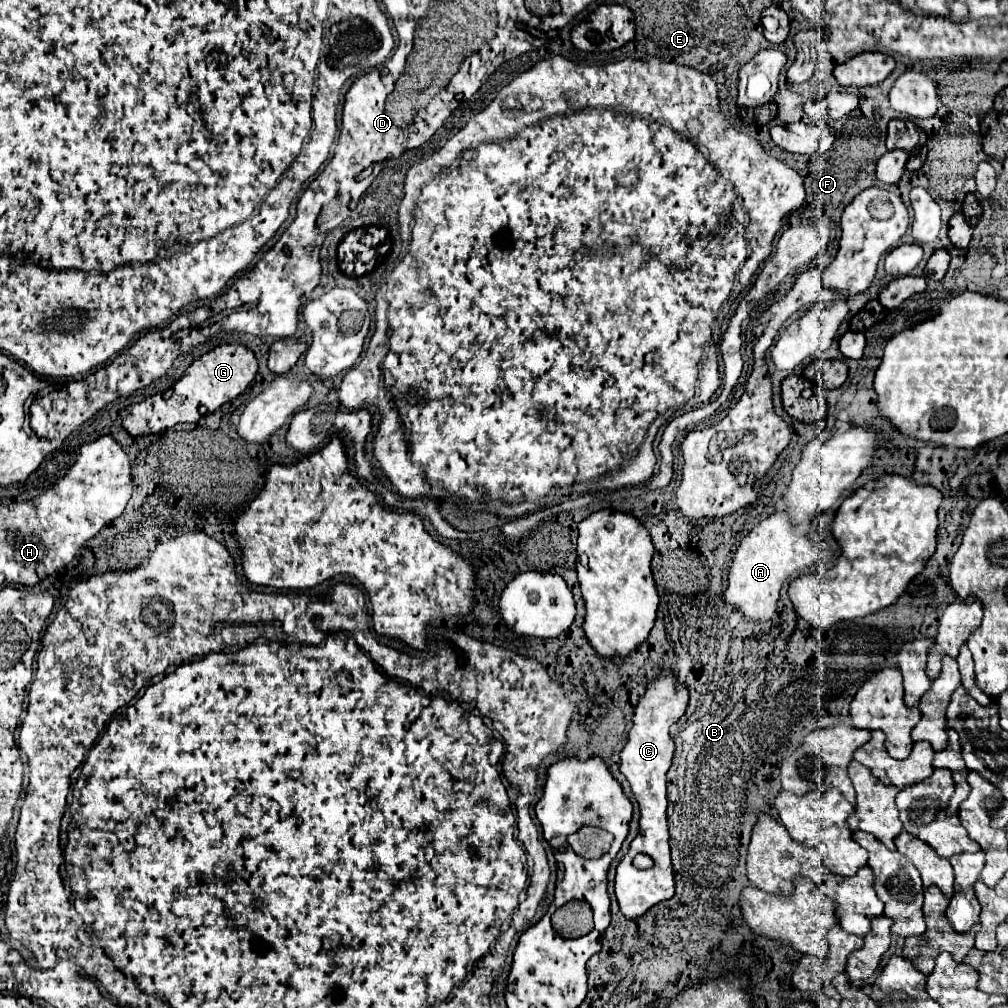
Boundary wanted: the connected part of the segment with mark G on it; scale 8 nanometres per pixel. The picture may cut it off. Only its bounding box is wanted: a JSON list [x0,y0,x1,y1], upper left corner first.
[120,344,258,438]

